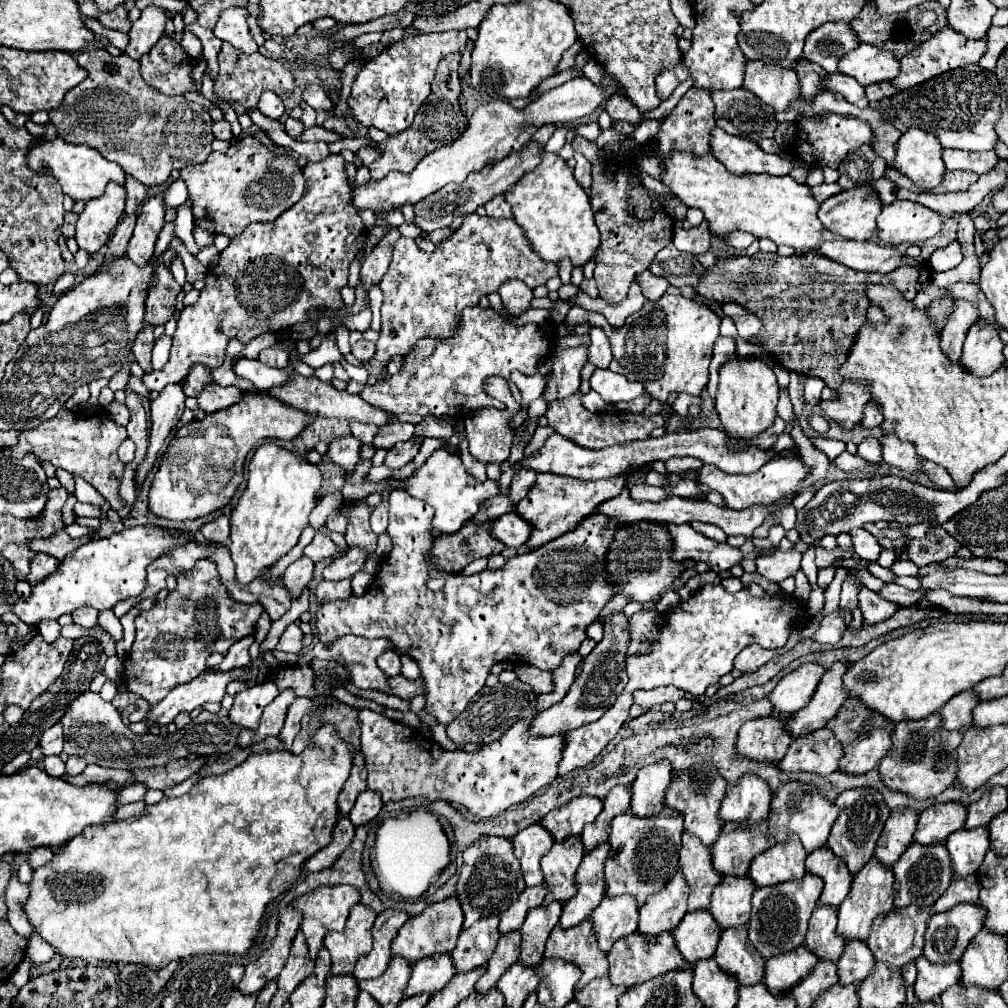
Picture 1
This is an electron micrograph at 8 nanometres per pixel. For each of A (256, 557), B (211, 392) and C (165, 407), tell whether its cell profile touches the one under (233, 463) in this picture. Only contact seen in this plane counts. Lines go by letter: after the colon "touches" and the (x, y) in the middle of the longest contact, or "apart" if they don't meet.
A: touches (245, 472)
B: touches (226, 407)
C: touches (169, 437)

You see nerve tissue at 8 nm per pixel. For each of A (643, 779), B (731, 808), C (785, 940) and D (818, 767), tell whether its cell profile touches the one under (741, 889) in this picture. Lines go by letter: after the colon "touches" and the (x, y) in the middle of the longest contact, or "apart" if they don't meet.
A: apart
B: apart
C: touches (751, 905)
D: apart

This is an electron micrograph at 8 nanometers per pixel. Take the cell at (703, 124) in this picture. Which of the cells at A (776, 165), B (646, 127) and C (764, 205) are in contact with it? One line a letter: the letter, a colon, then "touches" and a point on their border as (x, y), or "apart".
A: touches (710, 140)
B: touches (658, 128)
C: touches (685, 152)

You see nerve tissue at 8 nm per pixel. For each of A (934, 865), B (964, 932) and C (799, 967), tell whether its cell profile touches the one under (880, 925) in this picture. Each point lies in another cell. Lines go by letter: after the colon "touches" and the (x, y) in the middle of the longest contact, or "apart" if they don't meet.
A: touches (911, 905)
B: touches (924, 933)
C: apart

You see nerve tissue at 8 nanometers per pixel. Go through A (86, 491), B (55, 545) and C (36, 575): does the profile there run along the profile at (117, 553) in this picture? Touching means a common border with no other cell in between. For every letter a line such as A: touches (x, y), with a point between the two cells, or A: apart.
A: apart
B: touches (76, 549)
C: touches (48, 576)

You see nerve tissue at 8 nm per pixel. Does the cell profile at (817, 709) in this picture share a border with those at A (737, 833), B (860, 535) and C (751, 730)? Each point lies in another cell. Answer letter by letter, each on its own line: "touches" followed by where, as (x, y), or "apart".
A: apart
B: apart
C: touches (784, 729)

